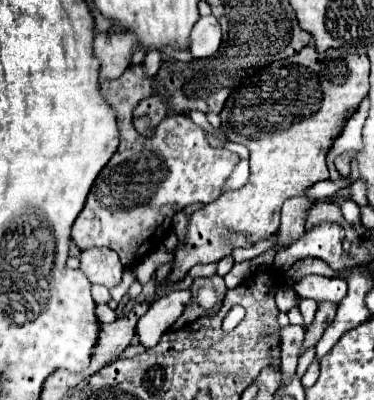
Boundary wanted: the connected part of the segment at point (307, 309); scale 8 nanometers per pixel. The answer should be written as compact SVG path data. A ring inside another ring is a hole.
M300 300L298 308L300 308L300 312L302 312L304 320L306 320L306 326L310 326L310 322L314 320L314 314L316 314L316 308L318 308L318 304L316 304L314 300Z

